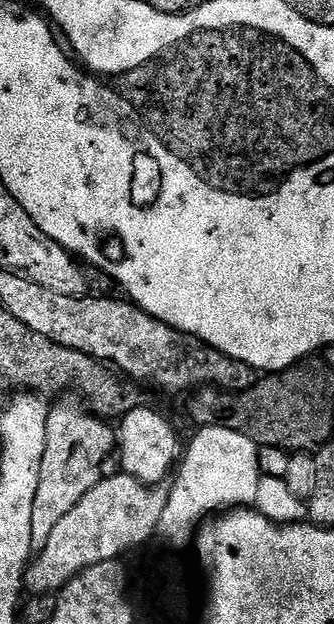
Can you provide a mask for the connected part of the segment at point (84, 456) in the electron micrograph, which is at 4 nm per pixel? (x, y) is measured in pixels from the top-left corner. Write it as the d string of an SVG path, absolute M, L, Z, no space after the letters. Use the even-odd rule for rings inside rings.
M54 404L49 411L47 447L43 447L43 467L39 467L39 491L35 491L35 507L31 507L31 539L37 551L47 543L59 519L63 519L63 515L67 515L67 511L71 511L71 507L101 480L101 464L115 449L114 426L82 409L77 405Z

